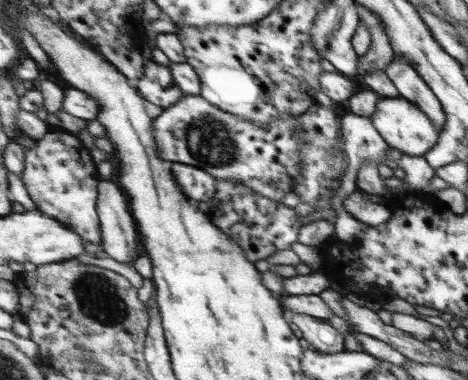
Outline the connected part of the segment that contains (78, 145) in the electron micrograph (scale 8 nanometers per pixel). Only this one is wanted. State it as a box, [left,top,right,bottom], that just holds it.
[22,128,105,256]

